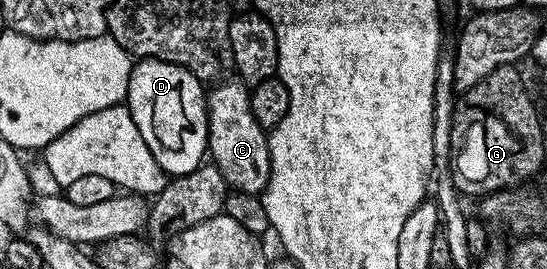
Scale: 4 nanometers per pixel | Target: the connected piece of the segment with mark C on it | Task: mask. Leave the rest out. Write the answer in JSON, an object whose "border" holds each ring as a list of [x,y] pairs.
{"border":[[[220,80],[206,91],[207,100],[207,154],[218,166],[232,191],[262,195],[271,178],[268,131],[257,124],[251,107],[251,92],[246,82]]]}

